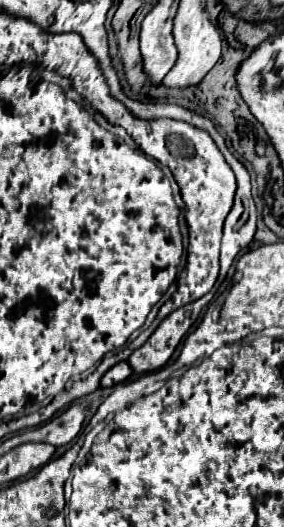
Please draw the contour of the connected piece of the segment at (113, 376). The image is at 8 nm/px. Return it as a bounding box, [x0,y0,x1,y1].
[101,362,131,388]

